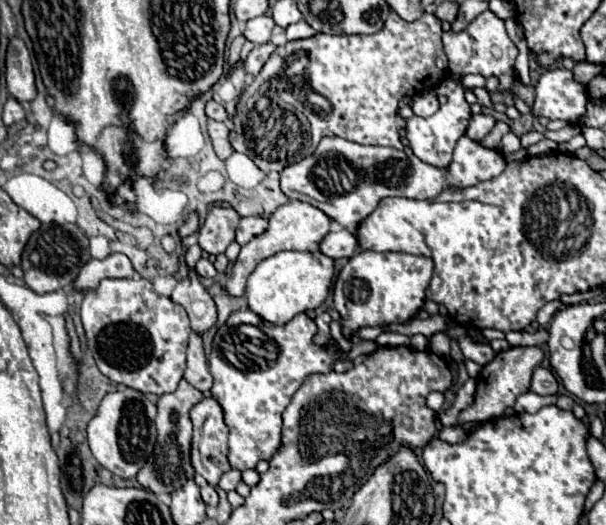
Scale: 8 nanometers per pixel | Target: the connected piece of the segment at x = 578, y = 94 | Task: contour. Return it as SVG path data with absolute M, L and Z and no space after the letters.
M548 69L542 73L536 85L536 99L532 105L532 113L536 117L562 119L570 125L576 125L586 113L588 91L586 85L578 83L572 71Z

